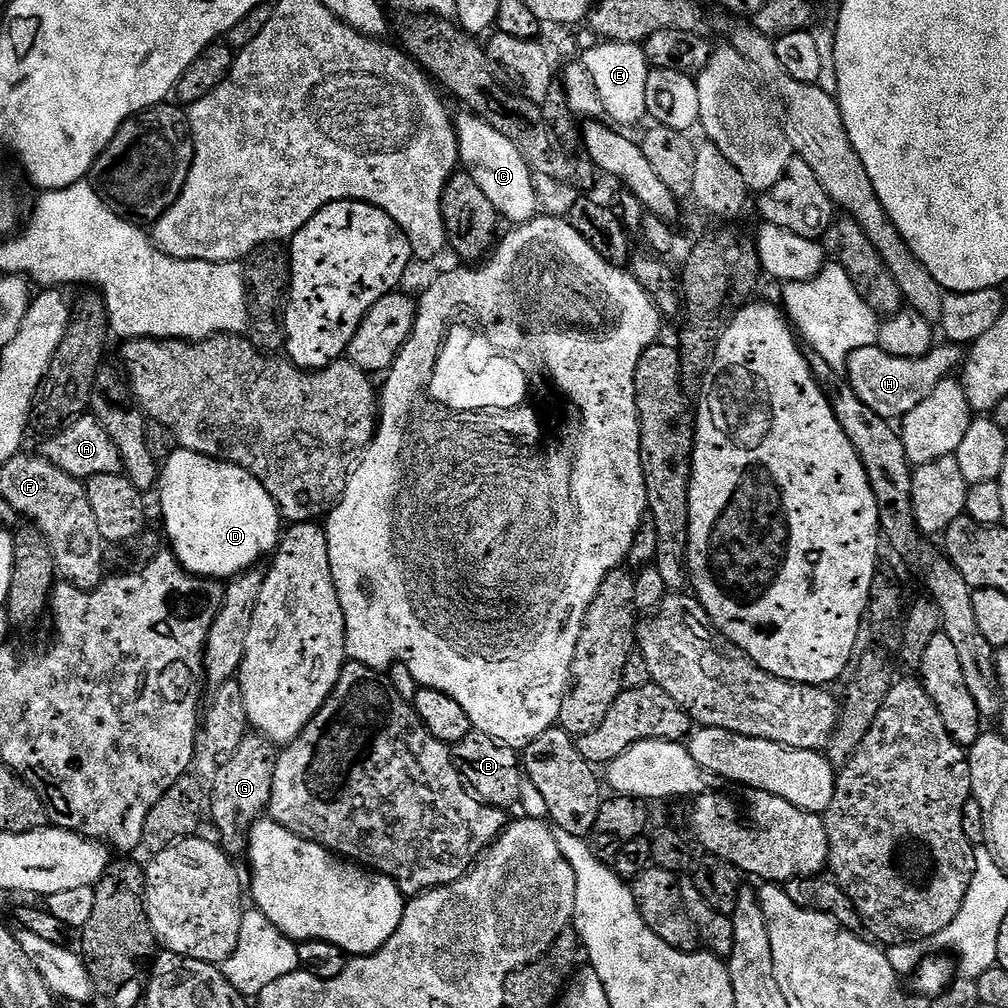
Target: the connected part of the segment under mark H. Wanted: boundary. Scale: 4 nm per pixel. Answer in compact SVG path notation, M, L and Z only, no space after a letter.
M948 342L935 345L927 355L918 359L895 358L875 344L852 352L846 365L846 378L858 398L870 410L886 421L896 422L924 402L941 381L963 365L965 358L965 351L959 345Z

